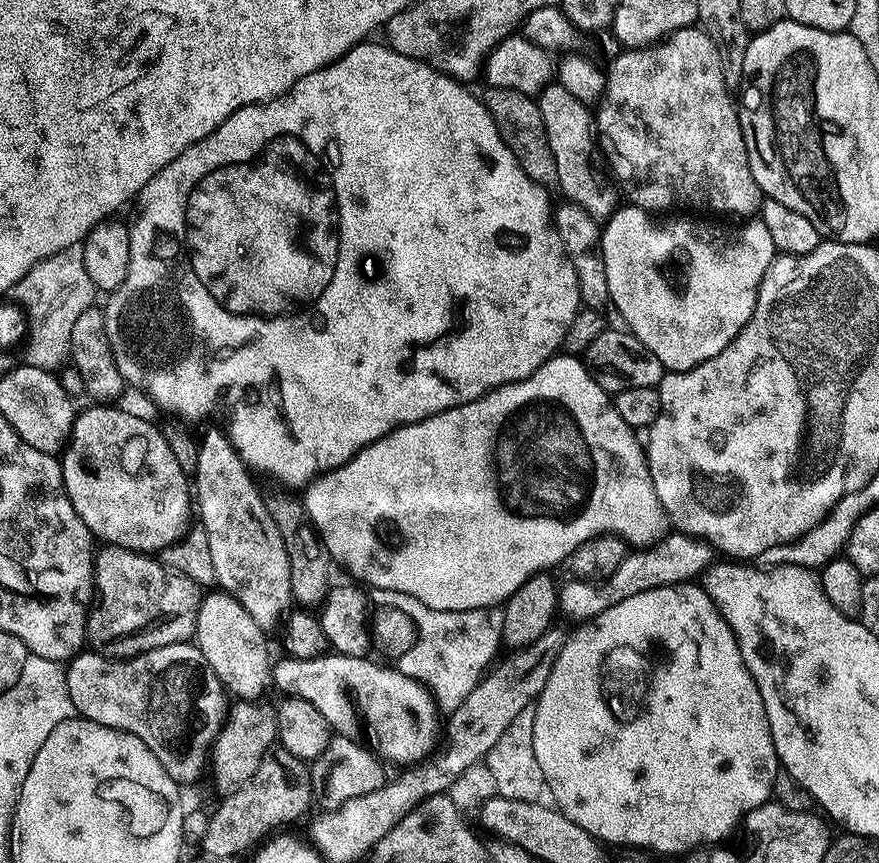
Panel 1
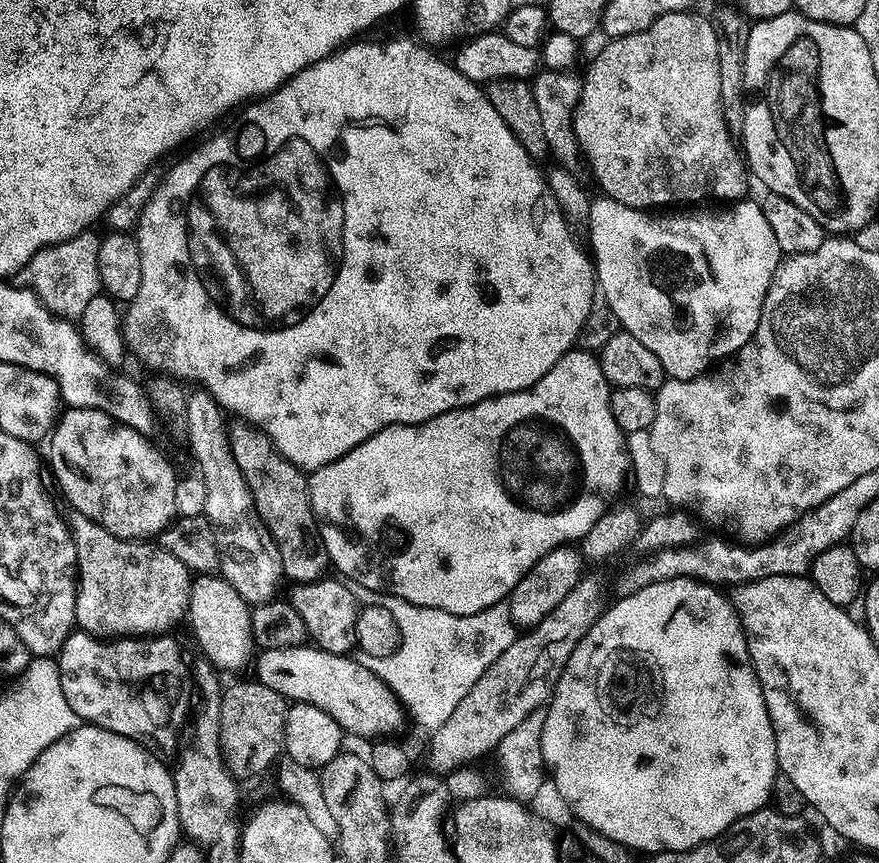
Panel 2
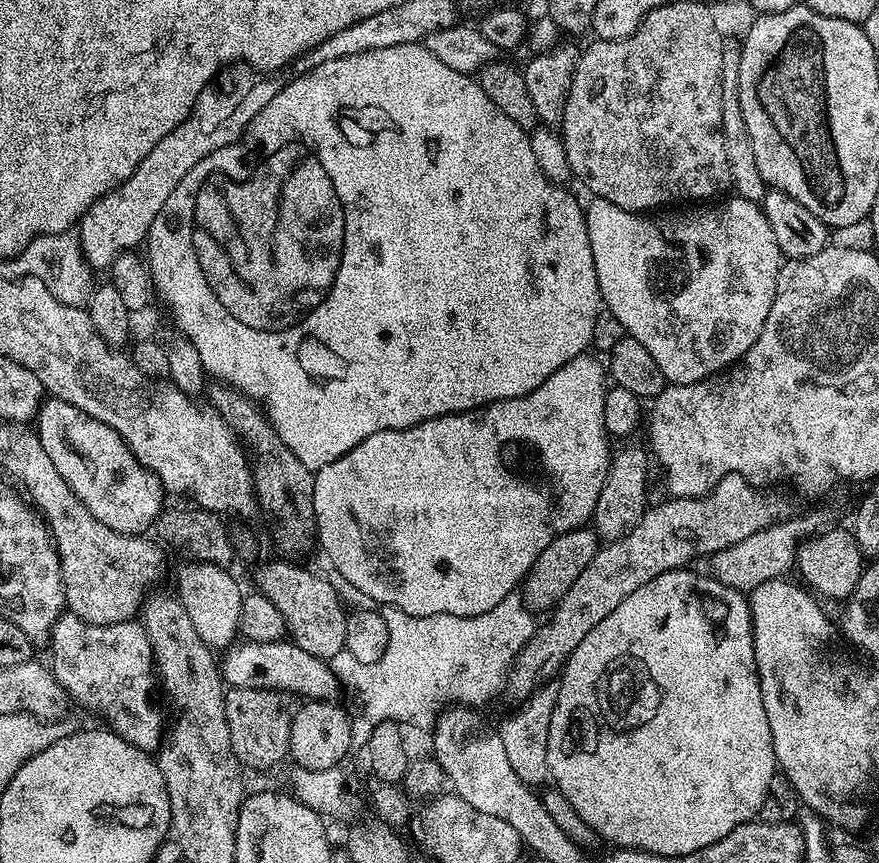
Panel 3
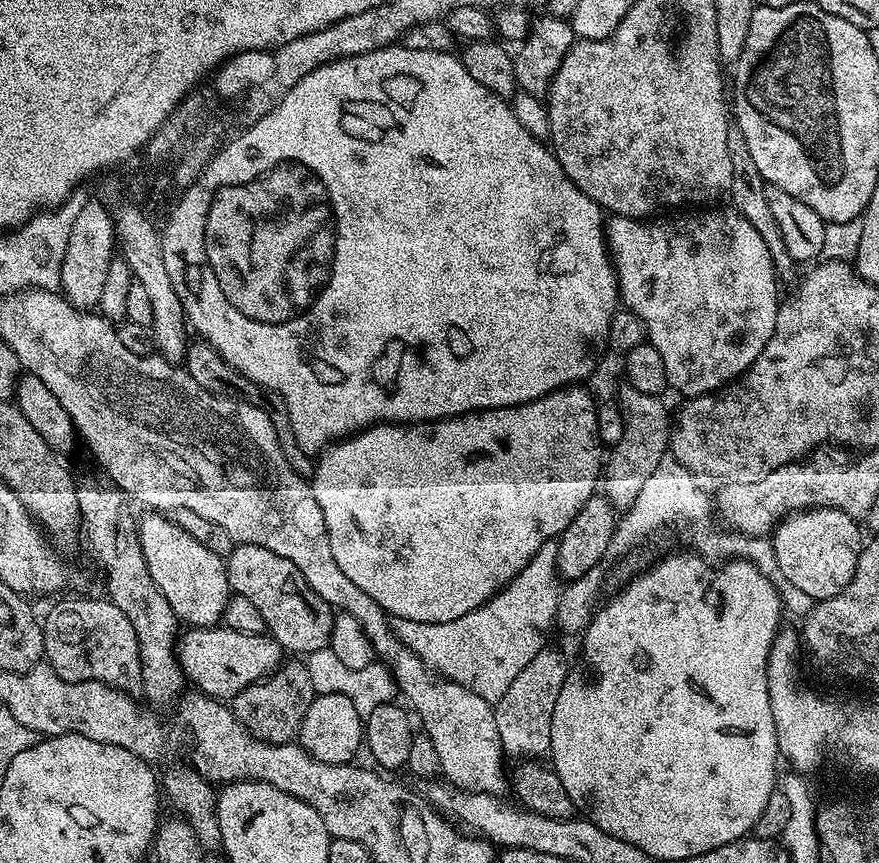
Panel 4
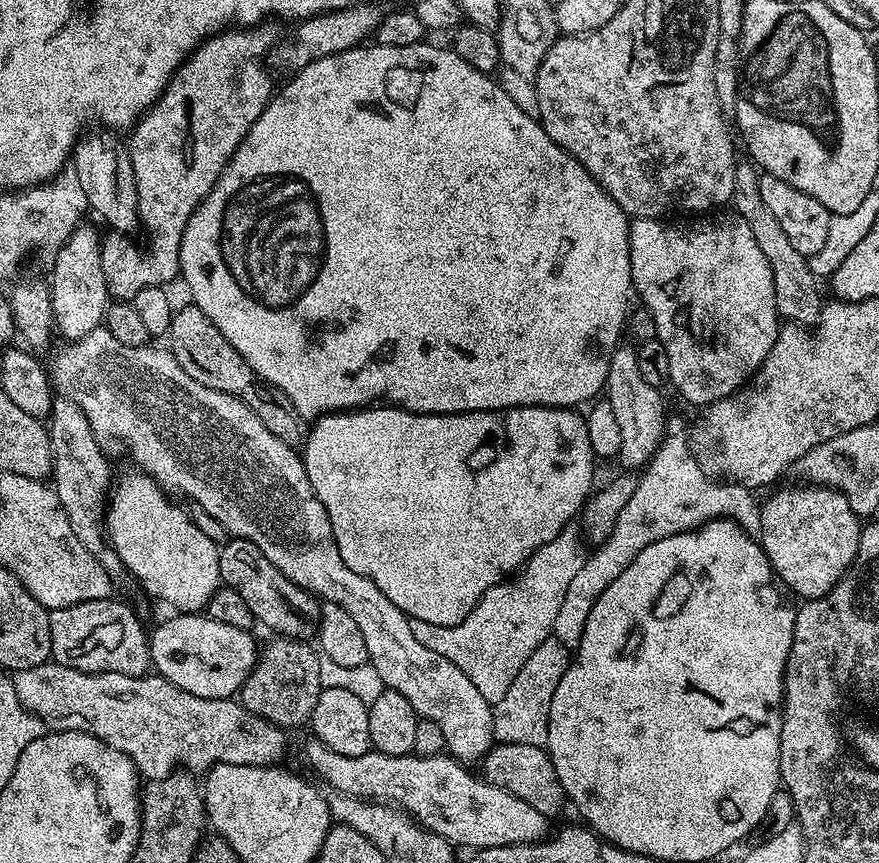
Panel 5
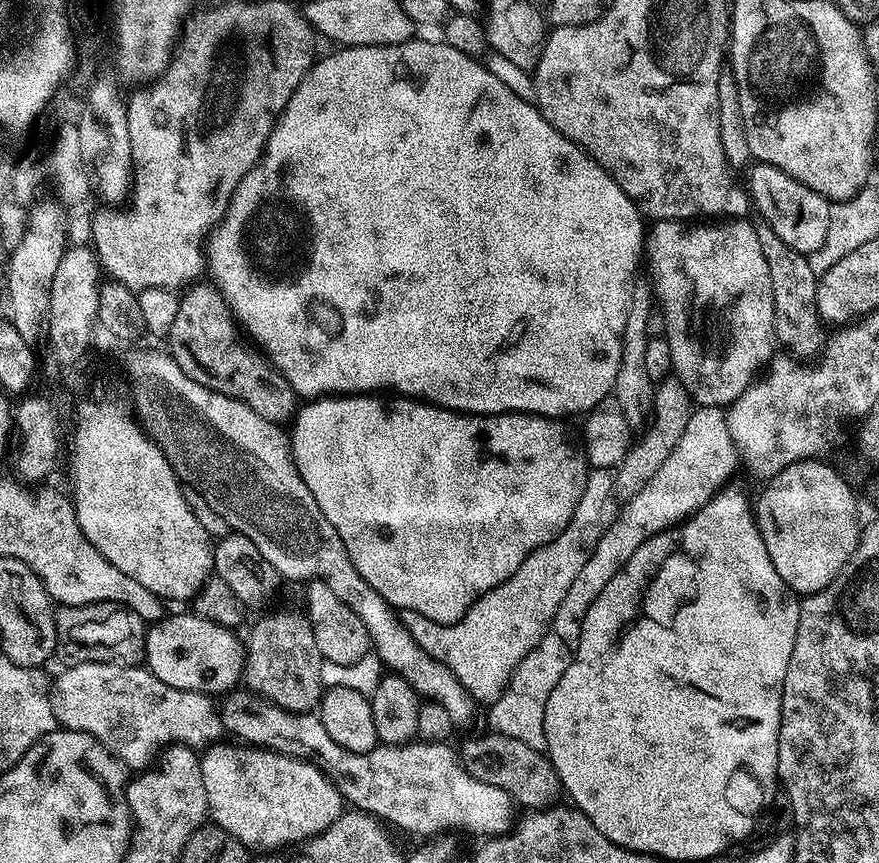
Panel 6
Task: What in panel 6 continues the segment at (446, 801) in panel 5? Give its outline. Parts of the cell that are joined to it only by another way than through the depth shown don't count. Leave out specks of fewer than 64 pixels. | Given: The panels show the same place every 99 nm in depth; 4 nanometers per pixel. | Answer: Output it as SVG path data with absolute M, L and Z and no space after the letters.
M233 690L221 700L224 701L219 701L218 704L220 722L223 731L232 735L229 737L253 748L269 748L271 752L280 752L284 756L296 756L299 760L307 760L316 768L323 768L325 776L355 811L368 812L377 820L387 822L393 829L401 828L404 832L413 832L420 836L416 838L431 838L442 832L466 828L470 832L477 832L480 838L491 838L502 836L513 827L514 801L510 794L472 777L458 759L457 749L451 748L451 743L411 742L377 746L368 752L355 752L346 750L346 746L338 746L338 742L334 742L334 738L326 734L326 726L322 726L315 711L291 712L272 704L264 696L247 690Z

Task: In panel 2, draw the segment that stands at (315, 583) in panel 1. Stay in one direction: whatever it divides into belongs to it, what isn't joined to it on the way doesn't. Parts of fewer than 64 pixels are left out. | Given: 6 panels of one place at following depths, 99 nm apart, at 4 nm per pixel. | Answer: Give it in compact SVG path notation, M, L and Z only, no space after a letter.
M236 422L228 428L228 441L234 454L234 462L238 462L238 470L246 478L246 486L250 486L250 494L254 498L254 506L274 542L278 546L278 554L282 554L282 566L284 575L293 585L315 584L317 580L325 575L324 571L329 571L330 561L328 551L324 545L321 525L318 523L314 513L312 513L312 503L308 493L308 476L299 468L295 468L290 461L270 442L267 435L251 424Z

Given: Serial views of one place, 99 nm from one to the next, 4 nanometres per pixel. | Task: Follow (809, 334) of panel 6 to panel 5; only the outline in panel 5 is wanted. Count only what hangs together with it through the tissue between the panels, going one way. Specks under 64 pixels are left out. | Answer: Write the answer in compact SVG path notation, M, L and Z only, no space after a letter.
M737 163L734 174L734 194L731 203L735 213L746 220L748 227L754 233L754 238L761 248L768 264L771 266L774 282L775 306L781 319L801 326L815 326L820 321L820 288L818 278L813 274L809 259L798 254L790 243L790 238L783 233L782 226L775 221L774 214L767 209L762 200L760 189L761 173L751 163Z

